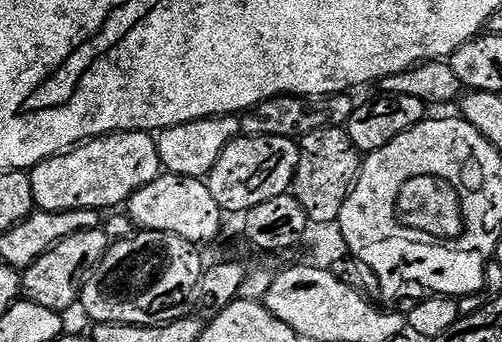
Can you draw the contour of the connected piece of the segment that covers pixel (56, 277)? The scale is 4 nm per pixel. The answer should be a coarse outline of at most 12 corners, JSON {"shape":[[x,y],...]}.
{"shape":[[102,228],[74,232],[24,269],[23,297],[65,312],[104,259]]}

